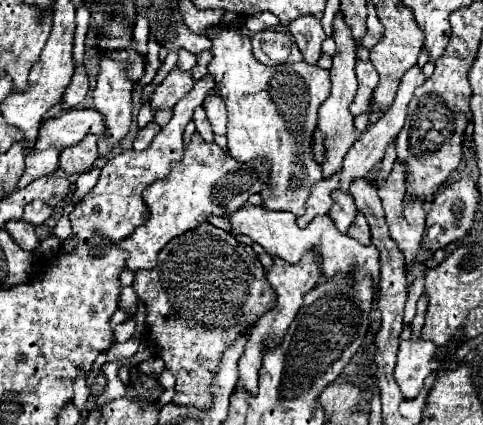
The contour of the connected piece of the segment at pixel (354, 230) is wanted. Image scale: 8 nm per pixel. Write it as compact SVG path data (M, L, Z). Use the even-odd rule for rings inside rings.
M358 212L358 214L356 214L356 220L352 222L352 228L350 228L348 236L350 236L350 238L354 238L354 240L358 240L358 242L360 242L360 244L364 244L364 246L370 246L370 244L372 244L370 226L368 226L368 220L366 220L366 216L364 216L362 212Z

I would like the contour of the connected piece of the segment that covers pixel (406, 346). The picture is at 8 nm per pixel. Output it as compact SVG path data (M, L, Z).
M412 340L402 342L398 348L398 360L394 368L394 380L398 382L404 398L416 398L424 378L438 366L434 360L436 346L432 342Z

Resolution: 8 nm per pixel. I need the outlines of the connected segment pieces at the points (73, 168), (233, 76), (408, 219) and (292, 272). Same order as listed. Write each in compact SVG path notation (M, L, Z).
M88 134L88 136L84 136L82 144L76 144L76 146L70 146L70 148L62 150L60 168L68 174L78 174L78 172L90 170L96 158L98 158L96 136Z
M212 28L212 30L208 30L206 34L212 38L212 50L210 50L210 52L212 52L212 56L214 56L212 62L210 62L210 66L208 66L208 72L214 76L216 84L220 86L220 96L222 96L222 100L224 100L224 104L226 104L226 110L228 110L228 134L226 134L226 136L228 136L228 150L230 150L230 154L232 154L236 160L240 160L240 162L250 162L252 158L264 158L264 160L270 164L270 176L268 176L268 182L264 184L264 188L262 188L262 192L260 192L260 196L262 196L262 200L264 200L262 206L268 208L268 210L288 210L288 212L300 216L300 212L304 212L304 204L306 204L306 200L308 200L310 186L316 184L316 180L322 178L322 168L320 168L320 164L316 162L312 150L314 150L314 130L316 130L316 126L318 126L318 116L316 116L316 112L318 112L320 102L324 102L326 96L328 96L328 92L330 92L328 70L322 70L322 68L318 68L318 66L310 66L310 64L304 64L304 62L298 62L298 64L280 64L280 66L268 68L268 66L260 64L260 62L252 56L252 42L250 42L248 36L240 34L240 30L222 30L222 32L216 32L216 28Z
M396 162L390 176L388 176L388 182L384 188L378 188L378 196L384 204L384 212L386 212L386 224L390 228L390 236L392 240L396 242L396 246L400 248L400 252L404 254L406 262L426 262L426 260L432 260L434 252L428 252L428 248L422 246L422 236L424 236L424 208L420 204L420 200L416 200L414 204L406 204L404 206L404 194L406 194L406 182L404 182L404 164Z
M306 254L300 260L300 264L288 264L288 262L280 260L280 258L274 258L274 266L272 266L272 270L268 270L266 276L268 276L270 286L278 294L278 302L276 302L276 308L268 310L264 316L258 318L258 322L250 330L250 338L248 338L246 348L244 348L244 354L238 360L238 382L236 382L236 390L248 390L250 394L256 394L258 392L258 370L262 366L264 352L268 348L276 348L276 344L280 344L278 340L284 338L284 332L288 330L290 322L298 314L306 292L310 292L318 284L318 280L320 280L320 266L318 266L318 262L316 262L316 258L312 254Z

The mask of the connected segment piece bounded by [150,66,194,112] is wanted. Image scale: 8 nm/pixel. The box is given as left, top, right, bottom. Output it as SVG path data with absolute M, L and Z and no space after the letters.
M178 66L172 68L172 72L164 78L164 82L158 86L150 100L152 112L164 110L164 108L174 108L176 102L186 96L194 88L194 76L192 72L184 72Z

